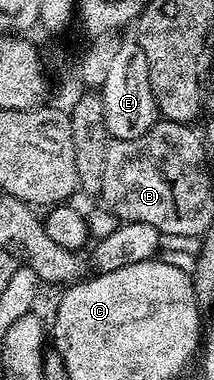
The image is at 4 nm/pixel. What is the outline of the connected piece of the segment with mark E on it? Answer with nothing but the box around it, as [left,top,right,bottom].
[102,39,158,139]

